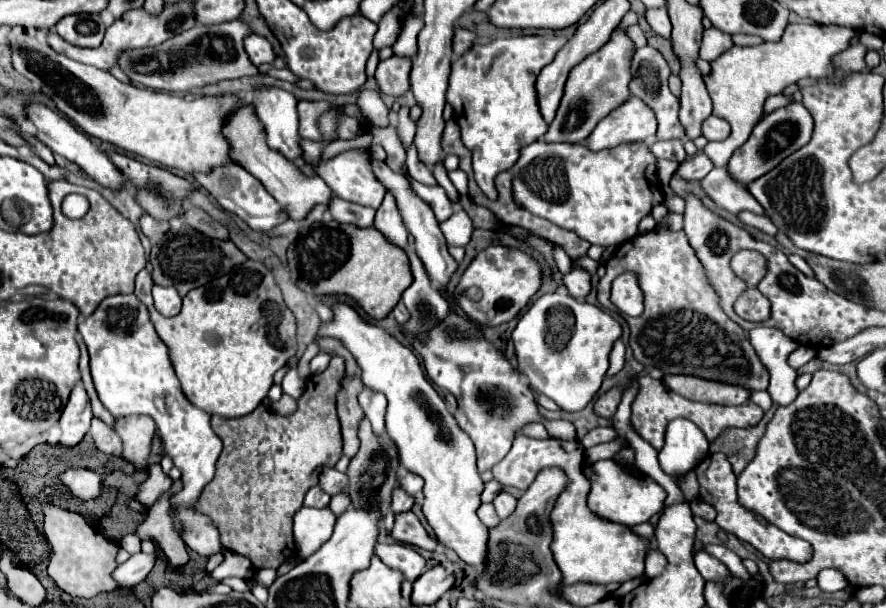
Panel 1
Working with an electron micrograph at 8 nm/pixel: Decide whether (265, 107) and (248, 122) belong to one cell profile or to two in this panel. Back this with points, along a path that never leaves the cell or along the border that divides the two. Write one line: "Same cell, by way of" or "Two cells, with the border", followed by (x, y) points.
Two cells, with the border (254, 111), (263, 125), (268, 147), (281, 153), (288, 161), (300, 164)

